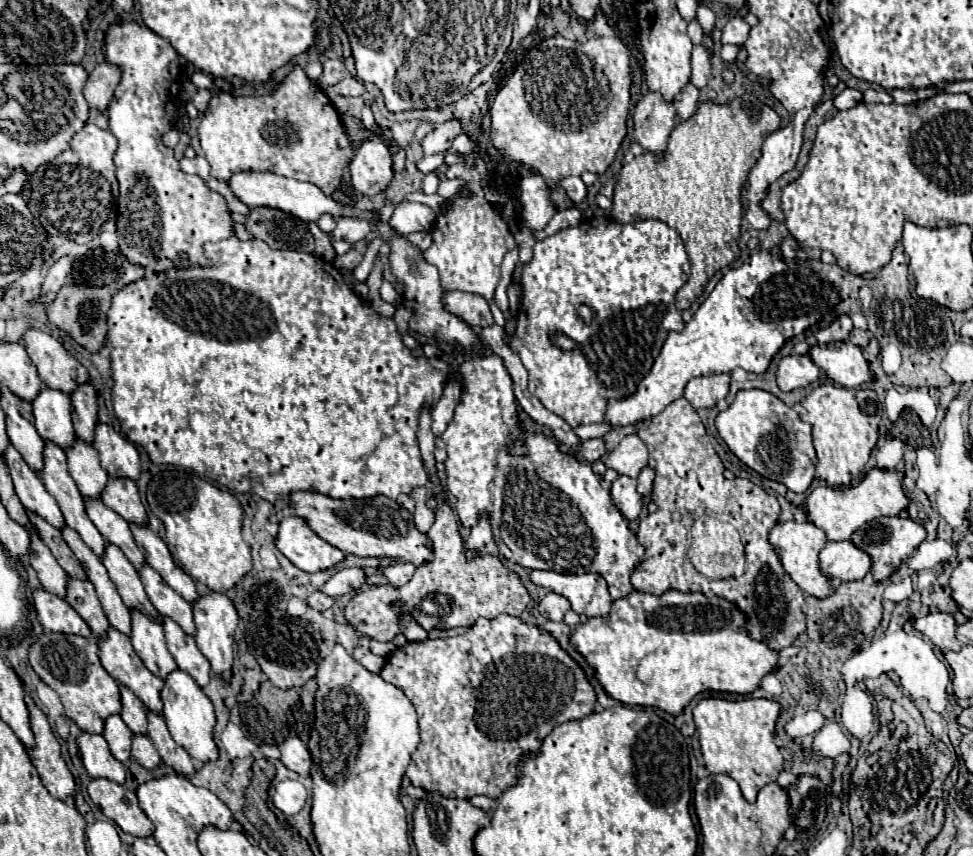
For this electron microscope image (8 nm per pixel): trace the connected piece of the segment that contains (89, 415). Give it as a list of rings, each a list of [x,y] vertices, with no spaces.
[[[82,383],[70,395],[72,399],[72,423],[78,437],[84,441],[92,441],[92,429],[98,421],[98,407],[96,407],[96,391],[92,383]]]

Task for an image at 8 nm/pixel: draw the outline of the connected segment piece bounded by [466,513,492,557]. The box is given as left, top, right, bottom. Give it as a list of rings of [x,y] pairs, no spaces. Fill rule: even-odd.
[[[482,513],[480,521],[476,527],[472,527],[470,539],[466,541],[466,549],[468,549],[468,557],[476,555],[476,549],[480,549],[482,545],[486,545],[488,541],[492,541],[492,529],[490,529],[490,513]]]

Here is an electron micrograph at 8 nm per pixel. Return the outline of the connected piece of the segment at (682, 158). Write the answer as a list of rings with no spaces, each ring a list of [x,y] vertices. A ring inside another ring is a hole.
[[[734,99],[728,105],[716,105],[712,101],[700,103],[696,113],[674,127],[668,139],[668,147],[662,155],[656,153],[638,153],[632,161],[624,163],[618,180],[614,185],[612,197],[612,219],[618,223],[632,223],[634,219],[660,219],[674,227],[684,245],[688,259],[692,263],[692,275],[682,289],[676,293],[676,307],[688,309],[696,297],[702,295],[708,279],[728,267],[740,255],[738,237],[740,237],[740,221],[742,221],[742,185],[748,179],[750,169],[762,155],[764,139],[778,131],[780,117],[768,105],[760,103],[760,113],[752,115],[750,109],[744,107],[742,99]]]

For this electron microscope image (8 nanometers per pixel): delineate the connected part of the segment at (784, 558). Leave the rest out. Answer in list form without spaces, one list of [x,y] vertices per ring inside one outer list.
[[[788,521],[788,523],[776,523],[774,529],[768,535],[770,545],[774,547],[776,555],[780,557],[780,563],[784,567],[784,571],[790,575],[790,579],[808,595],[824,599],[832,593],[830,589],[830,581],[820,573],[818,567],[818,553],[824,549],[826,545],[826,535],[822,529],[818,529],[814,523],[796,523],[796,521]]]

